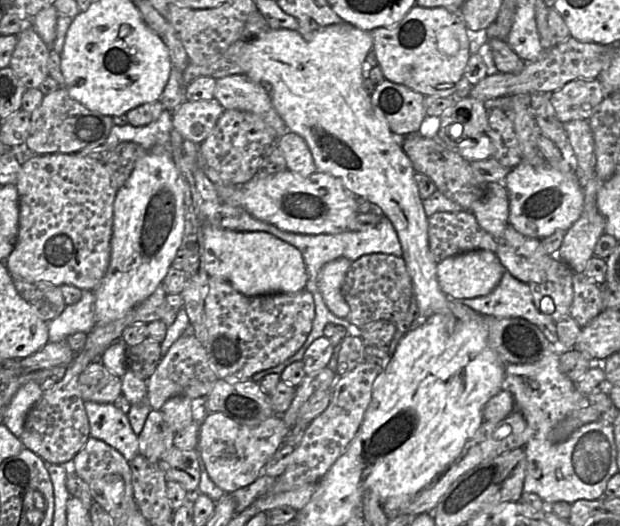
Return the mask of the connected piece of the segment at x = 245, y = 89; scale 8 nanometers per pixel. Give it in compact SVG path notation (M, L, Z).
M245 74L217 79L214 98L224 109L247 111L260 116L274 130L277 140L290 132L273 107L268 89Z

